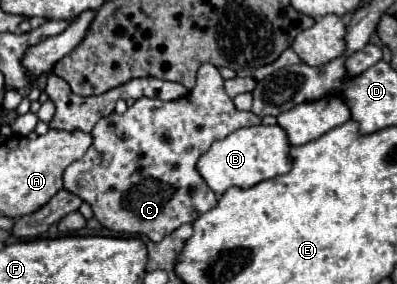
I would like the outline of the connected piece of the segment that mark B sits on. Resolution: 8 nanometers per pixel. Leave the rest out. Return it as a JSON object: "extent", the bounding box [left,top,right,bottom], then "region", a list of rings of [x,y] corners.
{"extent":[197,124,293,196],"region":[[[275,124],[275,126],[249,126],[249,128],[239,128],[233,134],[229,134],[223,140],[217,140],[197,162],[199,174],[205,178],[209,188],[221,196],[227,192],[231,186],[239,188],[249,188],[257,182],[287,174],[293,166],[291,160],[291,144],[287,140],[287,132]]]}

